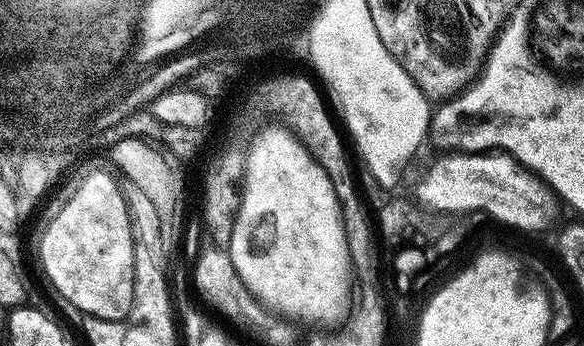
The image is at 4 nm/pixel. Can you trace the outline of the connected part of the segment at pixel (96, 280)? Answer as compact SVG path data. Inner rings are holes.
M105 170L101 175L94 175L94 178L83 183L83 190L78 194L66 197L65 205L56 213L51 219L51 224L43 231L43 240L39 243L39 263L43 266L43 271L47 274L49 282L55 286L55 291L67 303L72 303L79 311L84 311L84 316L93 319L126 319L131 312L133 305L133 297L135 296L135 289L137 286L137 276L135 273L135 245L137 242L136 236L131 236L131 215L127 212L127 199L123 196L123 191L119 188L120 180L113 174L110 179L107 179L107 171Z

